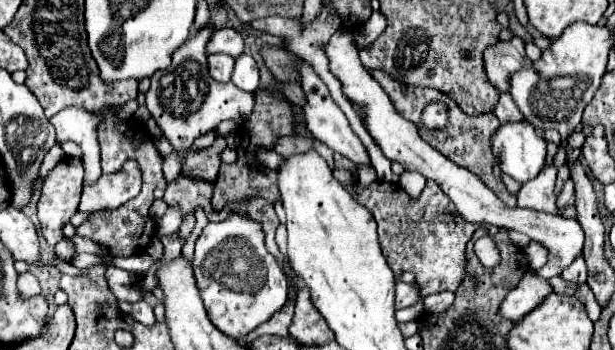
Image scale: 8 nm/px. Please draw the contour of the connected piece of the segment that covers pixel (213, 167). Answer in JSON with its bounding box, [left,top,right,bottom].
[181,137,225,183]

